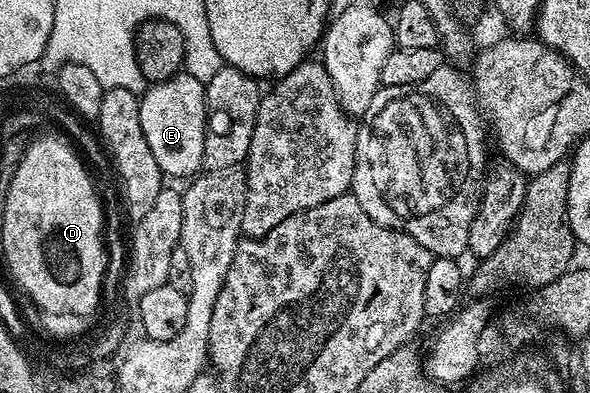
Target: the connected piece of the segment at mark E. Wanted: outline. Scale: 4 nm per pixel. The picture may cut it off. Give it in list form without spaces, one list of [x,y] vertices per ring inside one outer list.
[[[180,72],[169,80],[148,85],[139,100],[141,112],[141,132],[145,132],[145,141],[157,159],[157,168],[168,179],[190,179],[200,173],[205,148],[205,132],[207,131],[207,92],[204,83],[198,82],[192,74]]]

